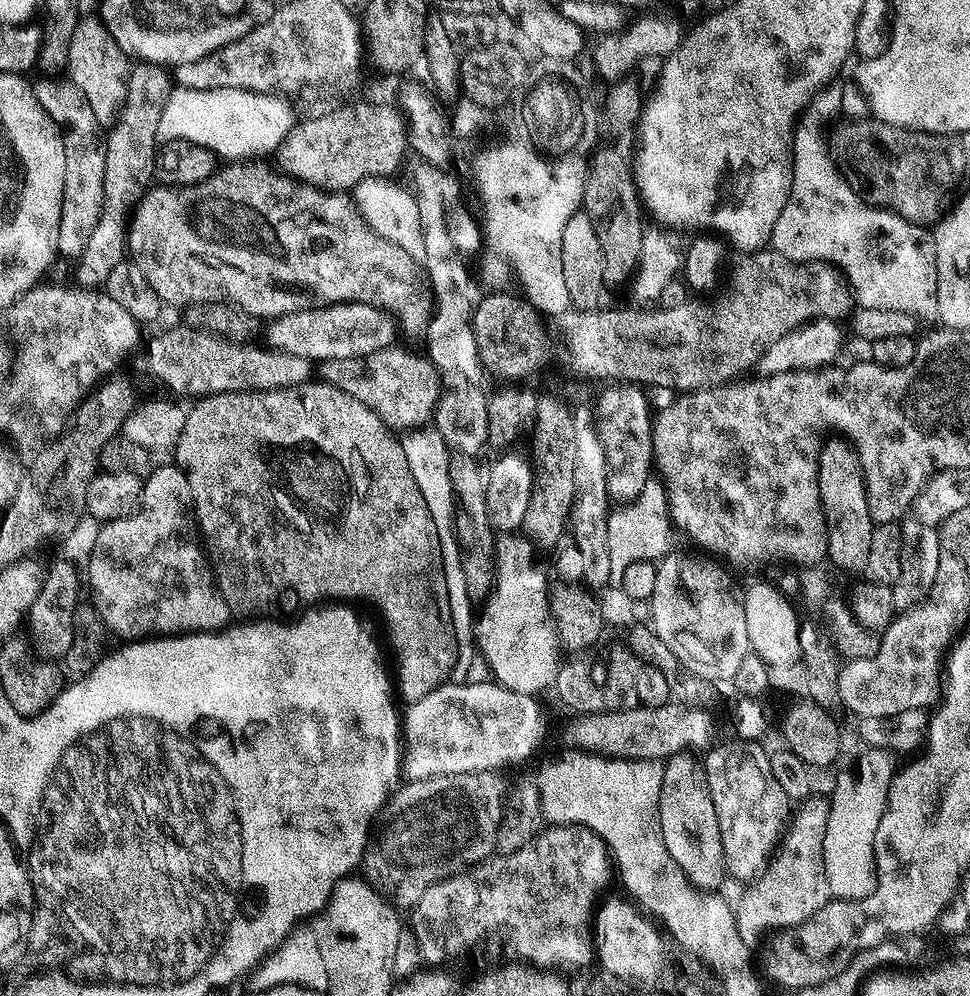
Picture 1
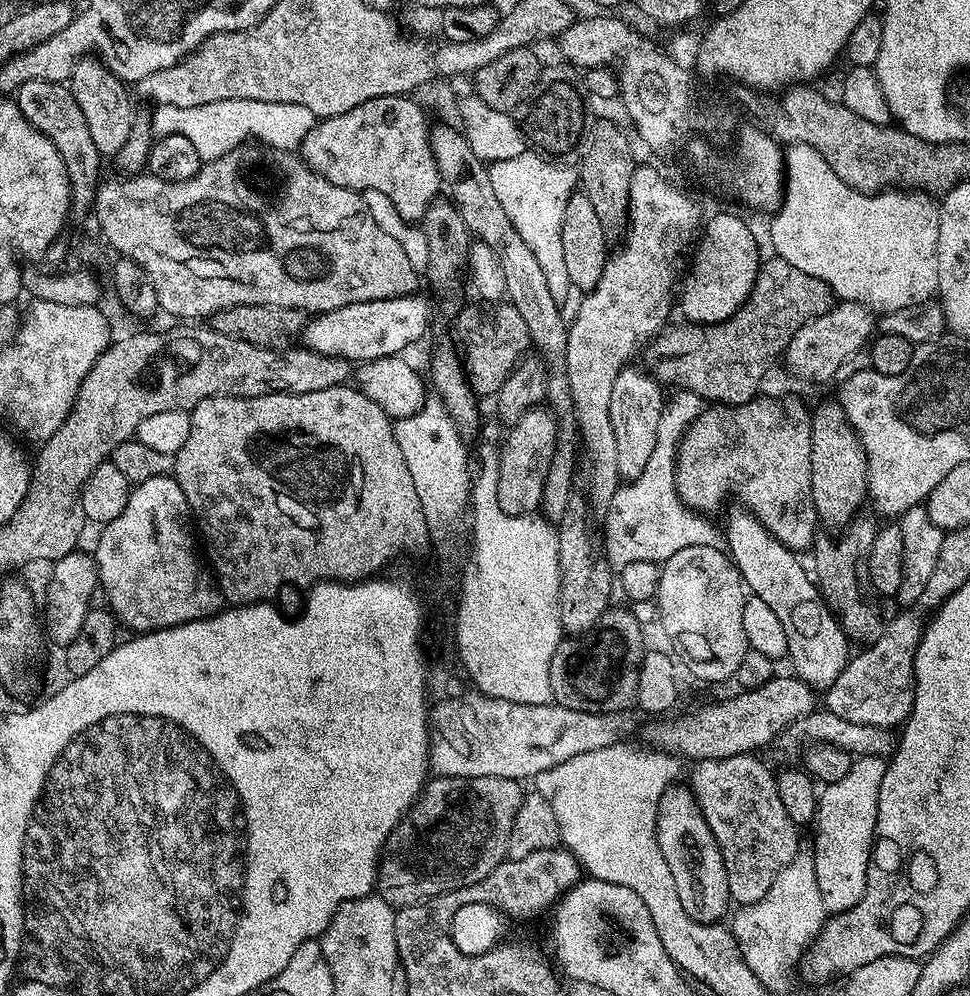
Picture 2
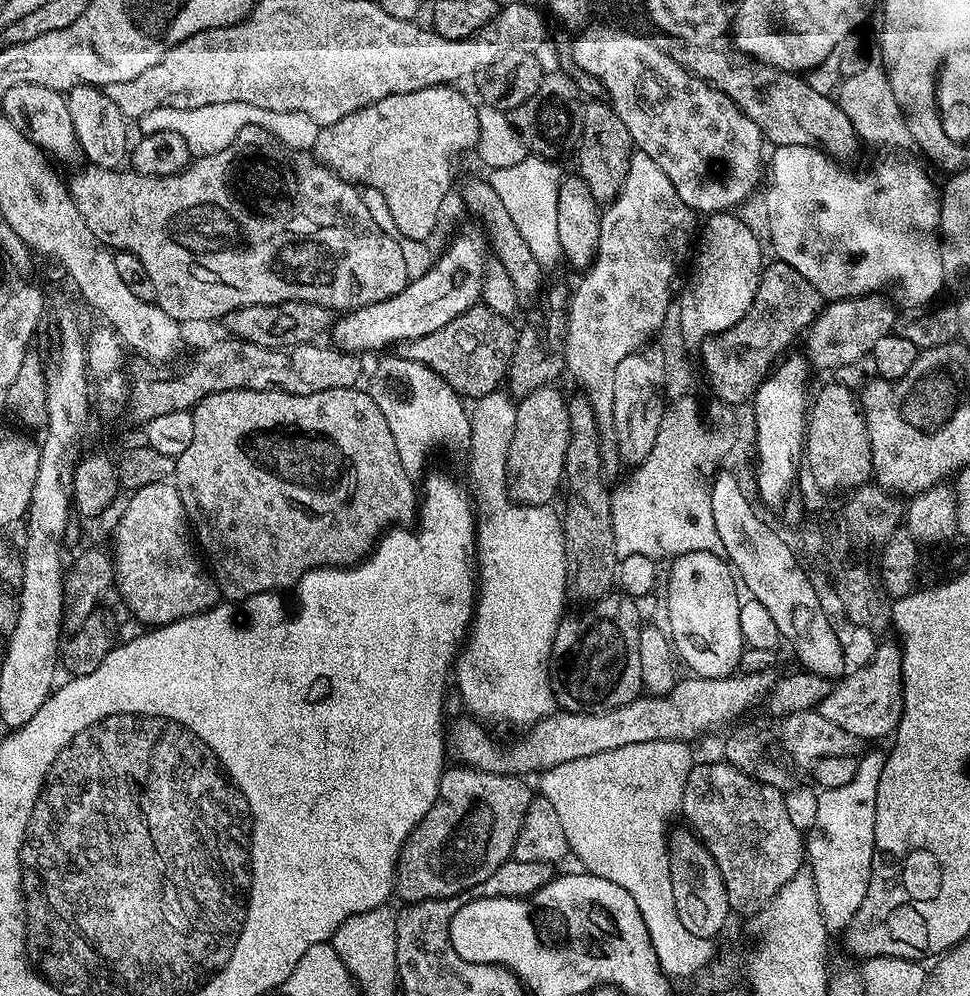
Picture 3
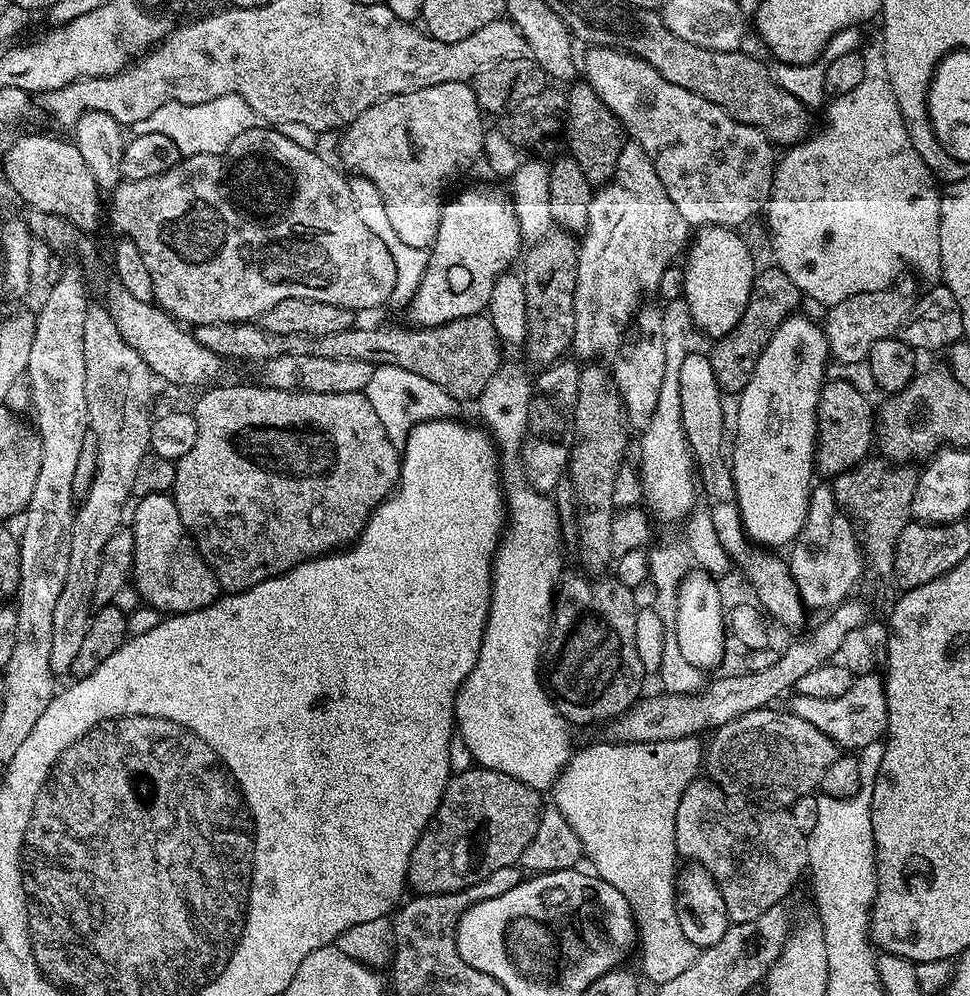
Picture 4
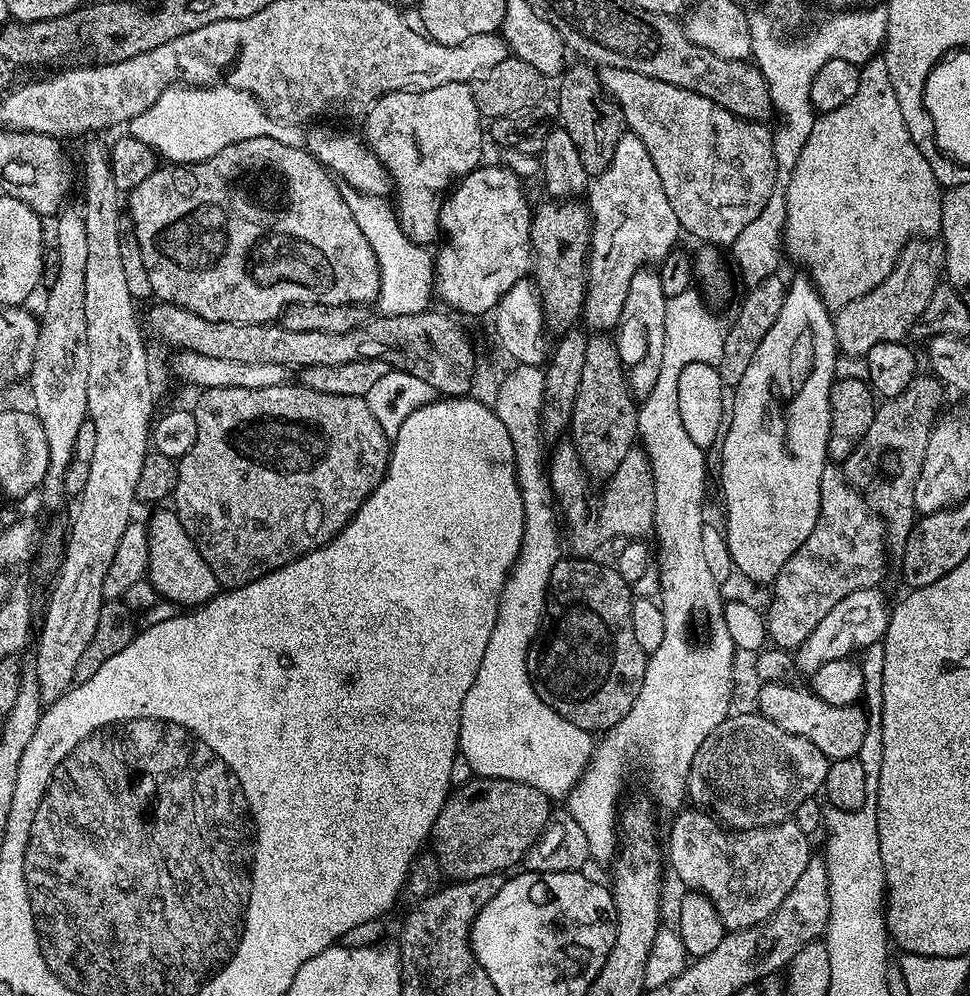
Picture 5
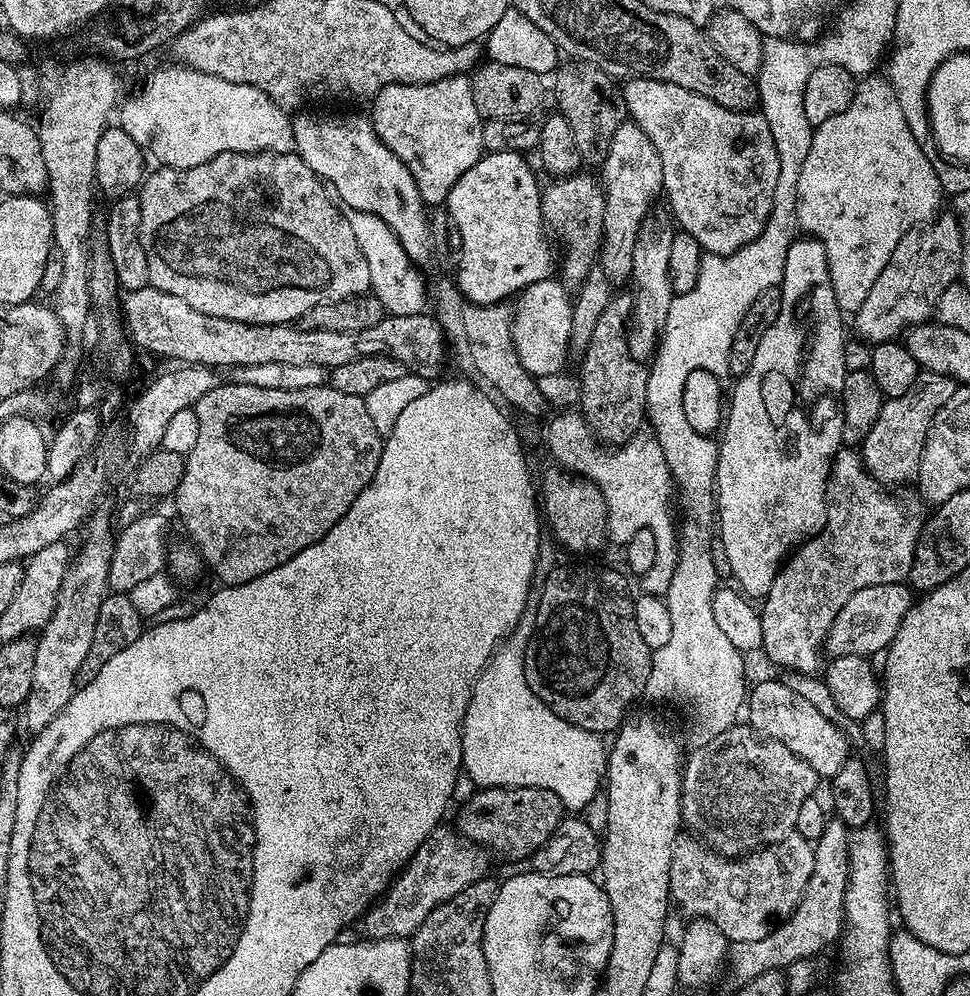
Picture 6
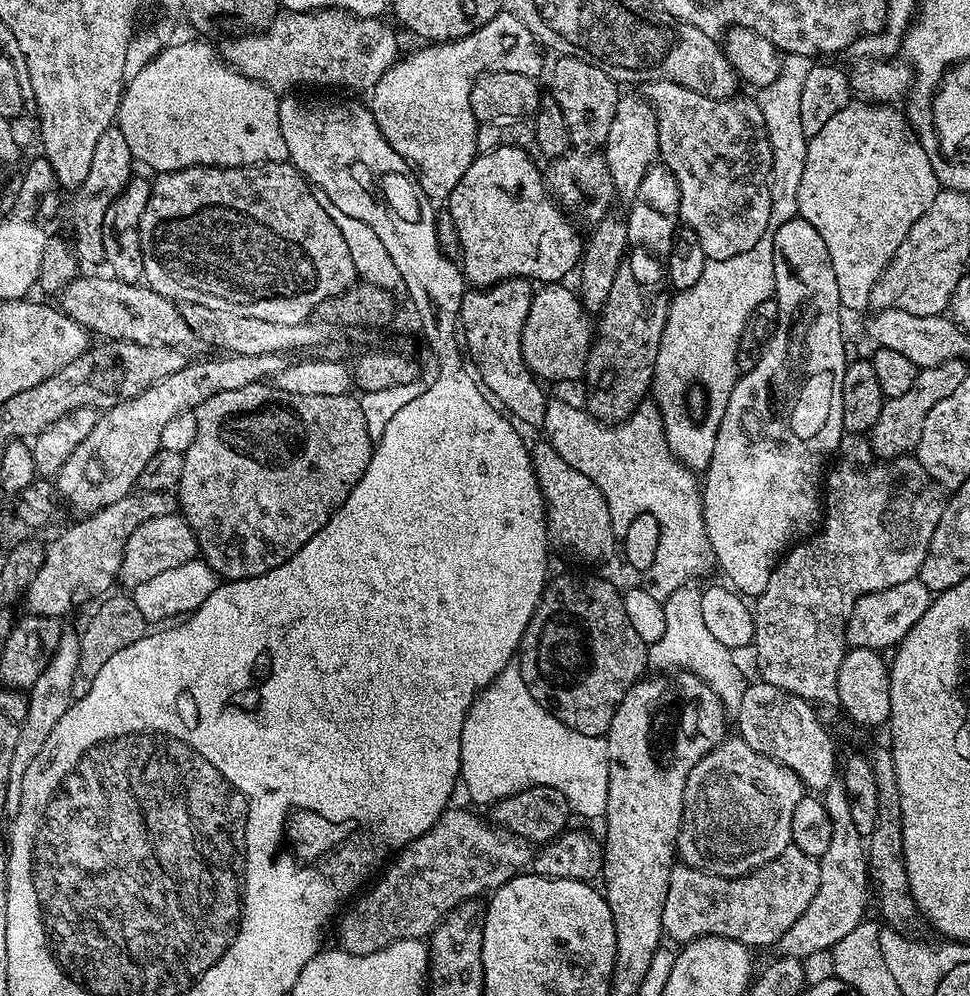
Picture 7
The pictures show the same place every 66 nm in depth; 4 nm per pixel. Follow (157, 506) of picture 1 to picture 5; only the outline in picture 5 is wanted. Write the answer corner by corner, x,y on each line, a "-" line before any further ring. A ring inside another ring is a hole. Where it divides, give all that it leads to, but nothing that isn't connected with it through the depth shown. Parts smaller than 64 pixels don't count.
161,507
159,510
161,512
156,512
152,516
152,521
147,521
147,529
148,529
148,538
149,538
149,560
148,560
148,571
146,575
146,579
148,579
152,583
152,588
156,592
157,597
161,601
169,600
172,604
181,604
179,607
184,610
195,610
205,604
209,604
216,595
221,591
222,585
216,581
214,578
214,570
210,570
210,566
206,566
206,558
202,558
202,554
198,550
198,546
194,546
194,542
190,538
190,534
186,534
186,526
182,526
182,522
178,518
178,514
171,507
164,508

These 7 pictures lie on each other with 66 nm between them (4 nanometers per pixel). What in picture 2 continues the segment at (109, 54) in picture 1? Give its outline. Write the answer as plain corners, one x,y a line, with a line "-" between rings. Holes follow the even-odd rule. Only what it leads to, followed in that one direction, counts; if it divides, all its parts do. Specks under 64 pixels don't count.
85,58
74,66
70,87
78,102
78,110
82,110
82,118
86,118
90,138
94,140
94,146
100,151
101,157
115,157
130,136
134,119
134,111
128,105
128,92
124,89
127,88
125,81
119,80
99,59

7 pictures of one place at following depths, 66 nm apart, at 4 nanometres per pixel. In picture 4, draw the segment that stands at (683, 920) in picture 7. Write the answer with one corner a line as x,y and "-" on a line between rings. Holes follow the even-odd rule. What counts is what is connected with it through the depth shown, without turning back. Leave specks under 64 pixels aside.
708,778
694,779
686,786
682,802
678,802
678,818
674,818
676,851
685,861
702,865
712,875
718,890
722,890
729,921
741,924
781,903
800,875
805,875
808,842
806,833
795,826
791,811
772,806
769,812
754,813
743,824
728,812
723,794
721,785

